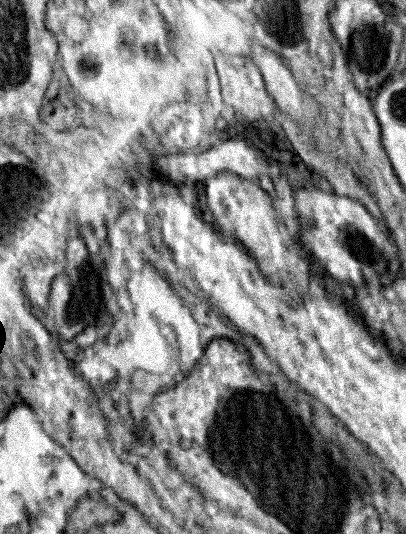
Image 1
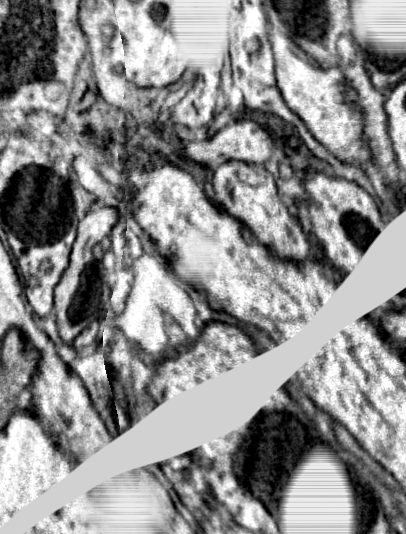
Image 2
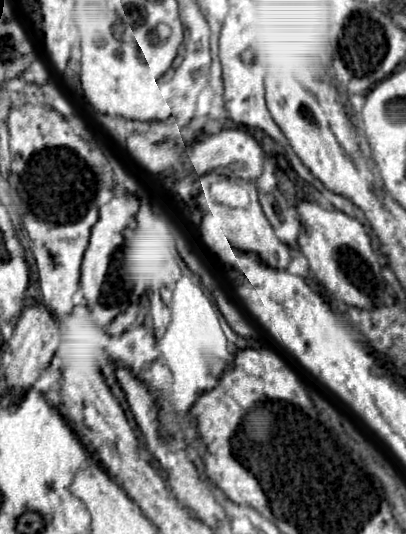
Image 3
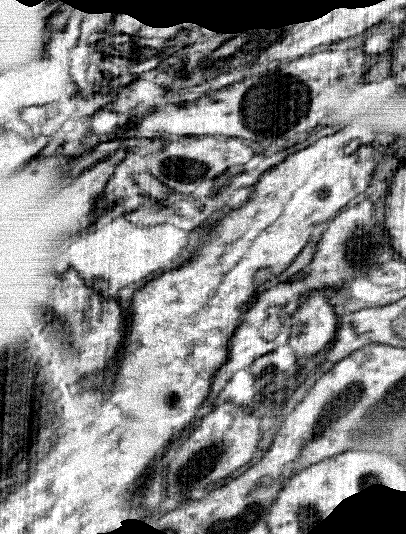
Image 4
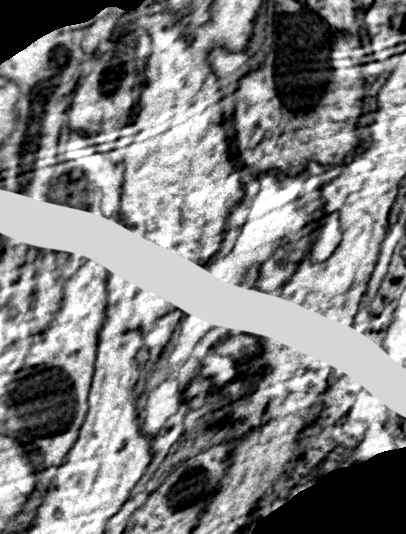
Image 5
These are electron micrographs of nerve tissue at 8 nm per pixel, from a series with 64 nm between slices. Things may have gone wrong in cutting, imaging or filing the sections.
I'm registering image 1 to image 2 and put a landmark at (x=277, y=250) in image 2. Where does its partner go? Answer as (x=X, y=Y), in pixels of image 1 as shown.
(x=275, y=264)

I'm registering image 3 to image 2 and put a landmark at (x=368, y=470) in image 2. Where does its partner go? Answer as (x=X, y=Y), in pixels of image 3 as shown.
(x=366, y=462)

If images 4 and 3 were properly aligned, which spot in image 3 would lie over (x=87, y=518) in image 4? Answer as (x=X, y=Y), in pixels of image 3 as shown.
(x=393, y=404)

